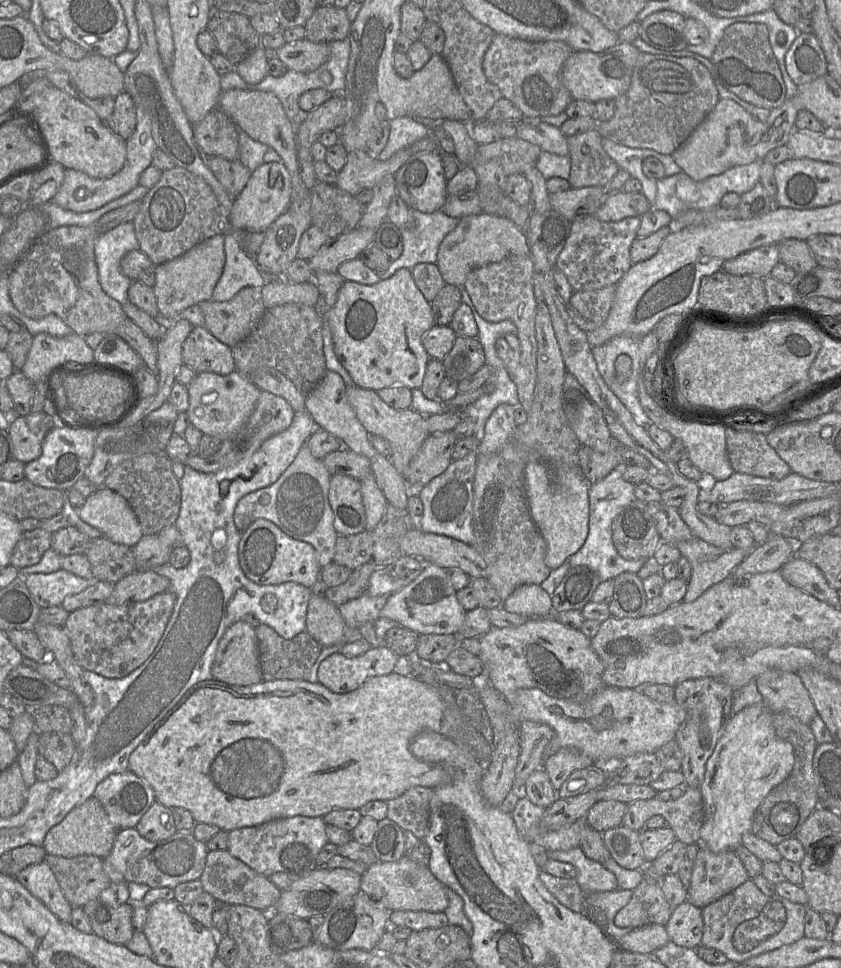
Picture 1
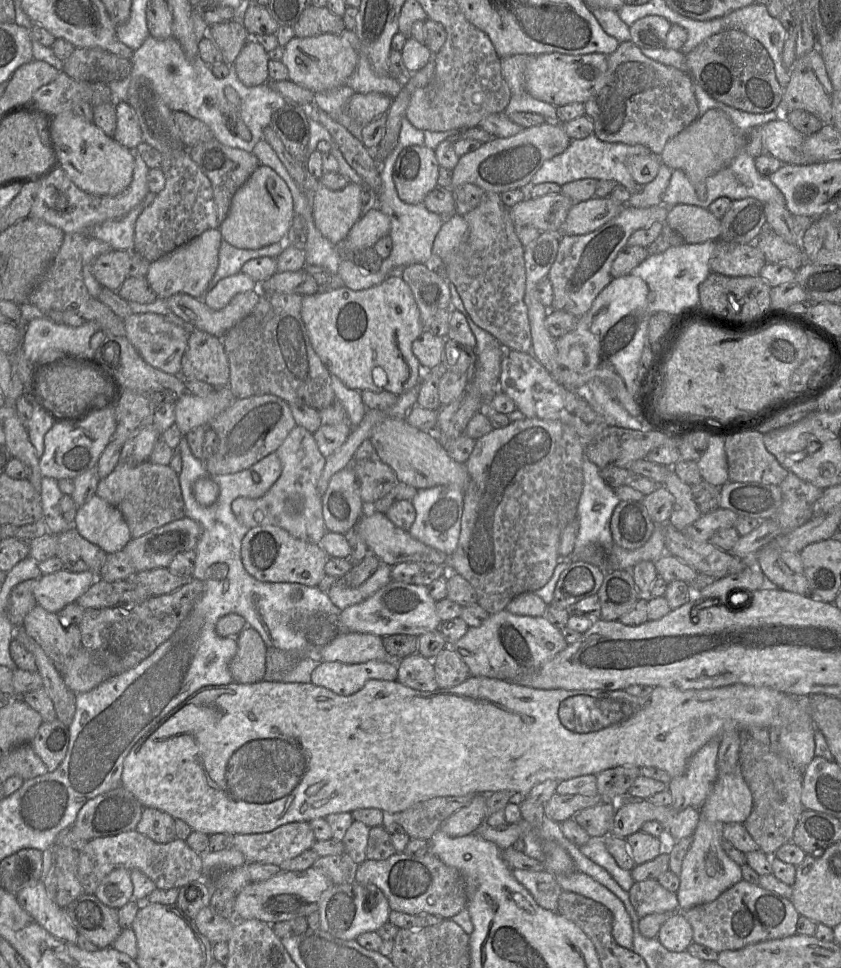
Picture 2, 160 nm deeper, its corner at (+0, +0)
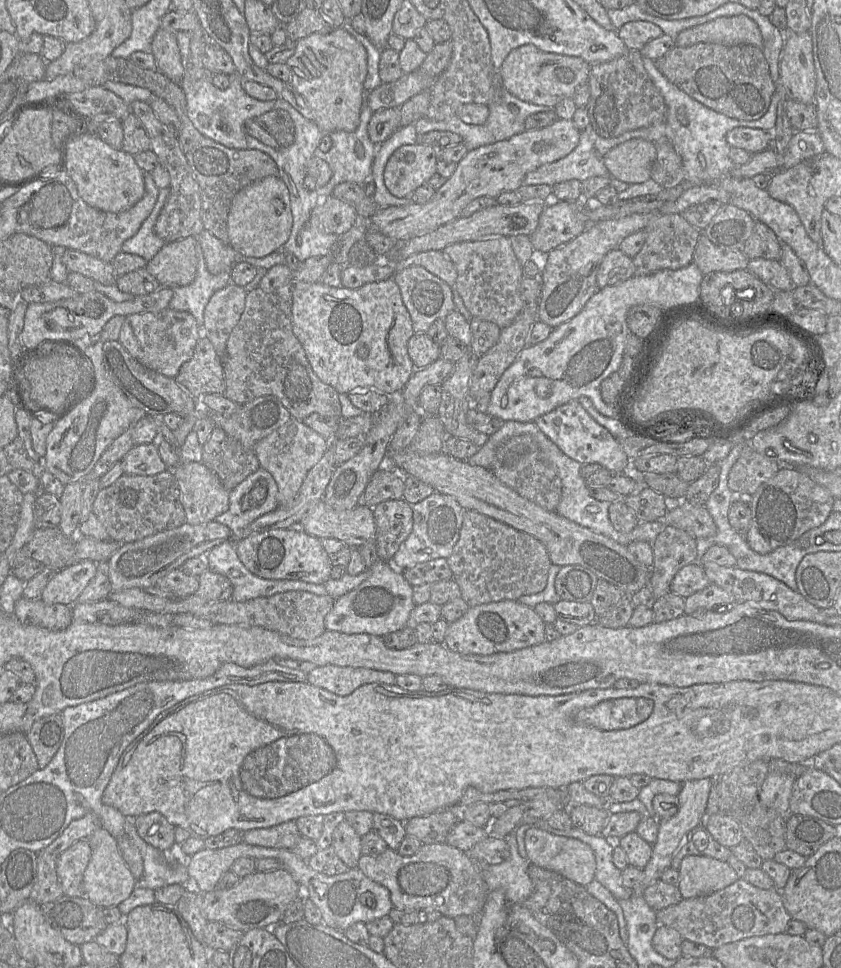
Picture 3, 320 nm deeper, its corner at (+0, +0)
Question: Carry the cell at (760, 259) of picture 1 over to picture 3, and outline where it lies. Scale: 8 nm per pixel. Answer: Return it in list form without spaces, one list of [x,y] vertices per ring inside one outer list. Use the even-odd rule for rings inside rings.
[[[701,233],[694,252],[693,262],[703,275],[713,272],[746,270],[750,259],[742,250],[726,250],[713,244]]]

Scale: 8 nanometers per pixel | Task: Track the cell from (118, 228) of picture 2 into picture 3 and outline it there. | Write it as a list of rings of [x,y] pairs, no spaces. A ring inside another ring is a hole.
[[[168,187],[159,190],[158,198],[153,210],[142,223],[138,232],[123,243],[123,252],[139,255],[149,262],[159,250],[167,244],[156,235],[154,225],[165,205],[169,192]]]

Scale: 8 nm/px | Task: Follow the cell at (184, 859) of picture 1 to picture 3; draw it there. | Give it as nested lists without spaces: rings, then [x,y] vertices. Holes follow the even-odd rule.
[[[81,840],[59,856],[56,872],[64,895],[86,897],[83,878],[91,854],[92,850],[88,841]]]

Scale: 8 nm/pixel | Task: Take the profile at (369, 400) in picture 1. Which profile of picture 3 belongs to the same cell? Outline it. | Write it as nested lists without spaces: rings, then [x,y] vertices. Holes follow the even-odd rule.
[[[409,449],[389,452],[389,462],[404,476],[415,477],[424,483],[432,486],[435,492],[445,494],[456,500],[464,510],[473,510],[480,514],[491,517],[499,522],[507,524],[516,530],[527,533],[539,540],[546,548],[550,561],[553,565],[560,567],[569,565],[579,565],[593,572],[598,579],[605,580],[621,590],[625,596],[631,596],[649,585],[651,569],[640,563],[629,551],[627,546],[623,546],[610,538],[593,532],[579,524],[560,516],[555,511],[547,511],[536,503],[519,495],[516,491],[504,485],[490,469],[475,466],[466,460],[458,460],[446,452],[421,456]]]

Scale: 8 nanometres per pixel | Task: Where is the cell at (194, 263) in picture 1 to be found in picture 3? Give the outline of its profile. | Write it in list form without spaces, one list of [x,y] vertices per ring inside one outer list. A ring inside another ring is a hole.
[[[189,236],[164,245],[148,262],[146,270],[161,286],[180,287],[195,279],[198,257],[197,236]]]

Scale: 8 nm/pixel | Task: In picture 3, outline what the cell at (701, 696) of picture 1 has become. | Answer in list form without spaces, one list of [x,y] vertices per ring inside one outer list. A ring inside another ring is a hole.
[[[704,778],[685,781],[681,785],[681,791],[677,795],[679,809],[676,815],[668,819],[659,820],[657,841],[652,845],[652,856],[643,869],[643,878],[633,889],[635,895],[642,895],[644,890],[661,879],[662,874],[671,867],[673,857],[682,847],[691,831],[700,825],[704,825],[706,807],[714,779]]]

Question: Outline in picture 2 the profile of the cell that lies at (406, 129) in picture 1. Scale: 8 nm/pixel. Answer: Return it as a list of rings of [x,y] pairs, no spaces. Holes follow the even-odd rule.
[[[404,117],[401,122],[397,144],[380,166],[382,188],[377,195],[377,208],[390,219],[389,235],[392,239],[392,251],[382,262],[379,270],[381,274],[388,275],[396,268],[406,268],[413,264],[429,265],[434,261],[433,243],[447,217],[429,211],[423,203],[413,205],[402,201],[398,197],[392,177],[394,164],[399,154],[409,146],[424,145],[424,141],[424,131],[413,126],[407,117]]]

